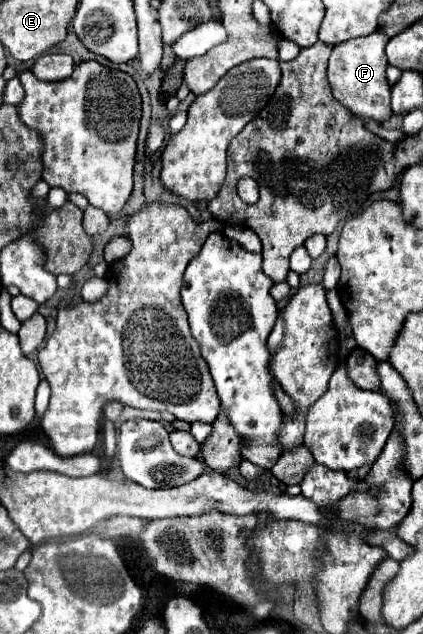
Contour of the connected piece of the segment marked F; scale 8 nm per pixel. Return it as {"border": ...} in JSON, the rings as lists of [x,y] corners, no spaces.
{"border":[[[373,32],[365,38],[353,38],[335,44],[333,54],[329,58],[329,82],[333,88],[333,96],[359,118],[373,118],[377,122],[383,122],[389,120],[391,116],[391,104],[389,104],[391,88],[385,78],[387,42],[389,36],[385,36],[383,32]]]}

